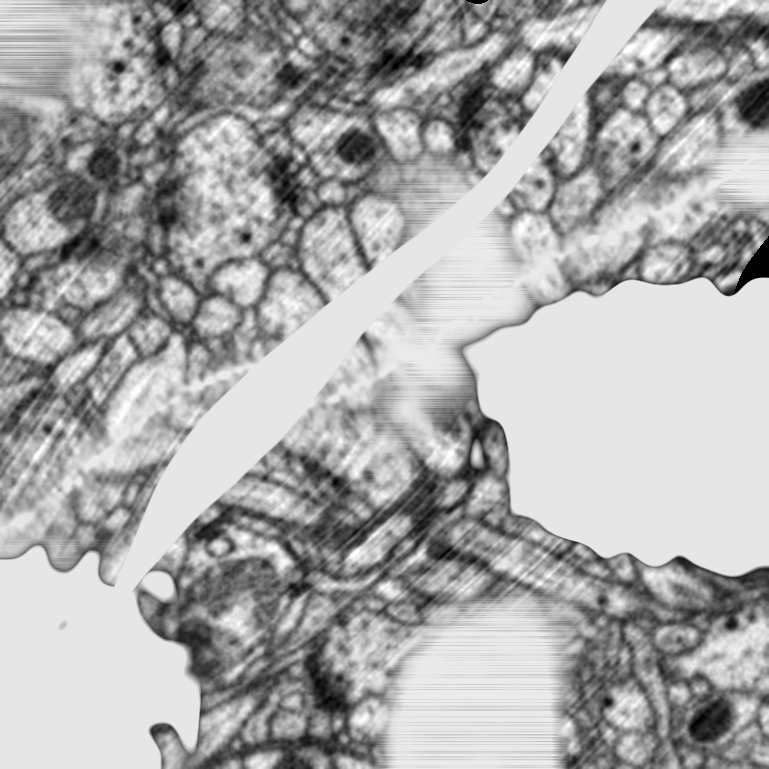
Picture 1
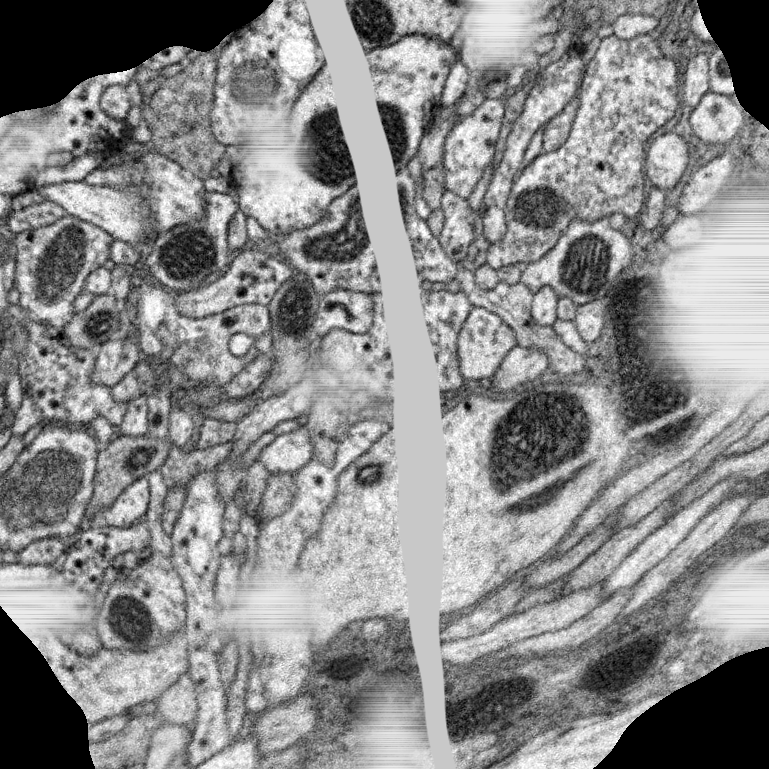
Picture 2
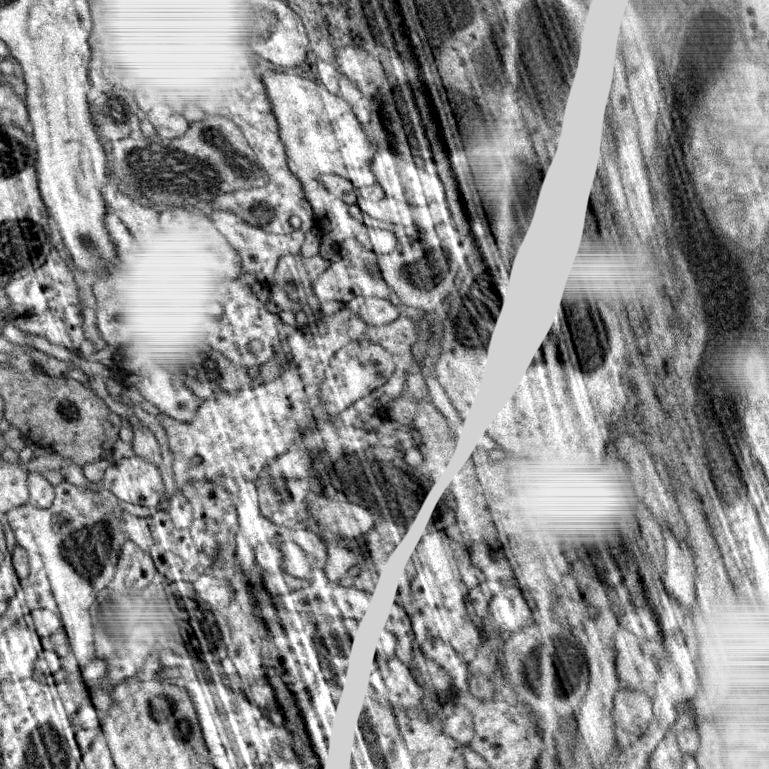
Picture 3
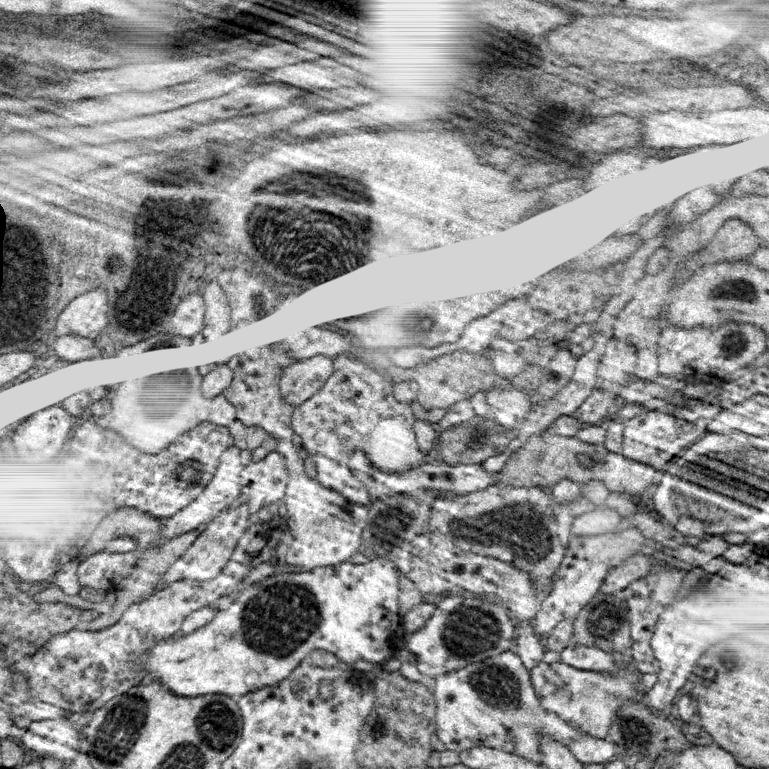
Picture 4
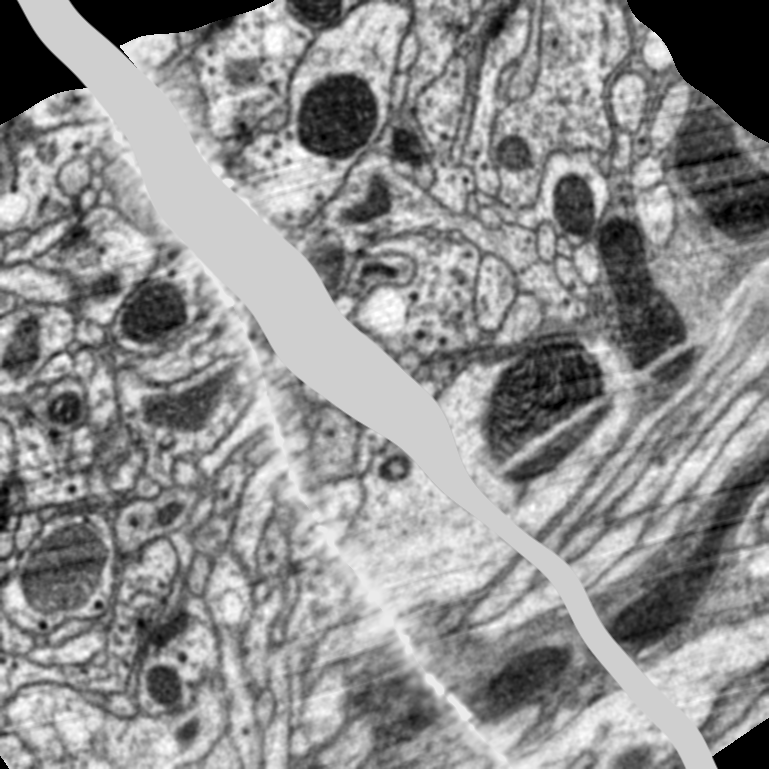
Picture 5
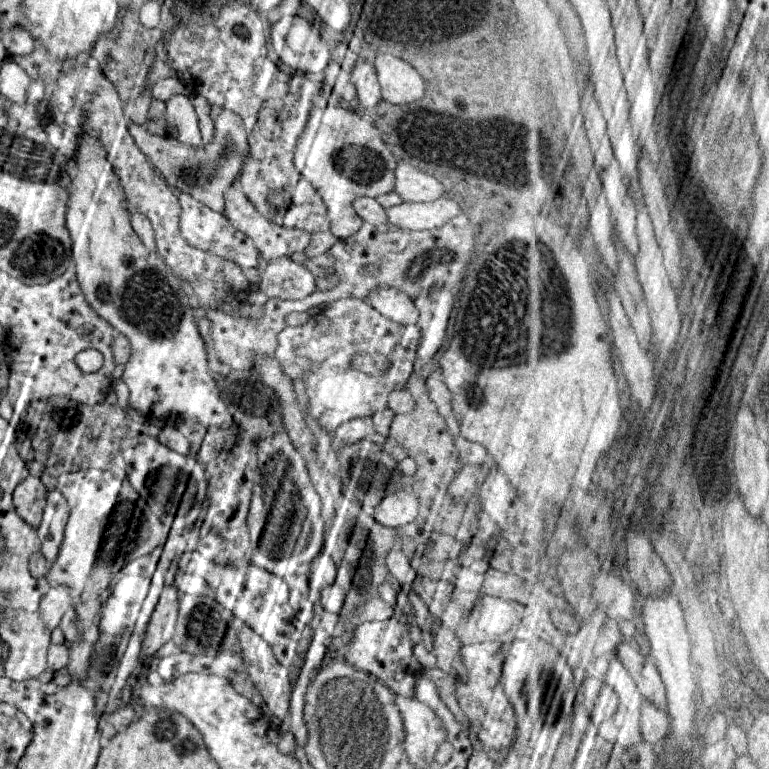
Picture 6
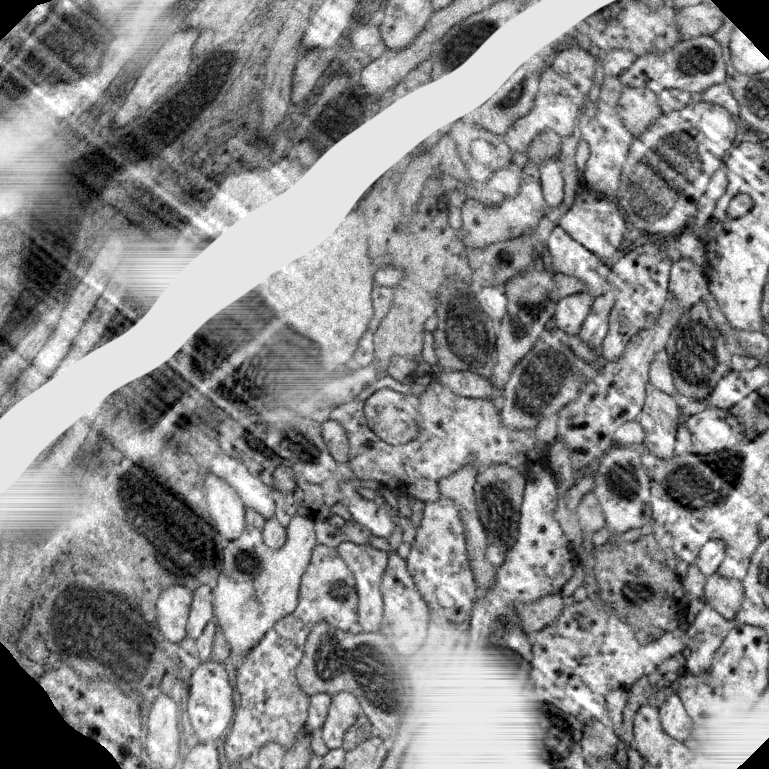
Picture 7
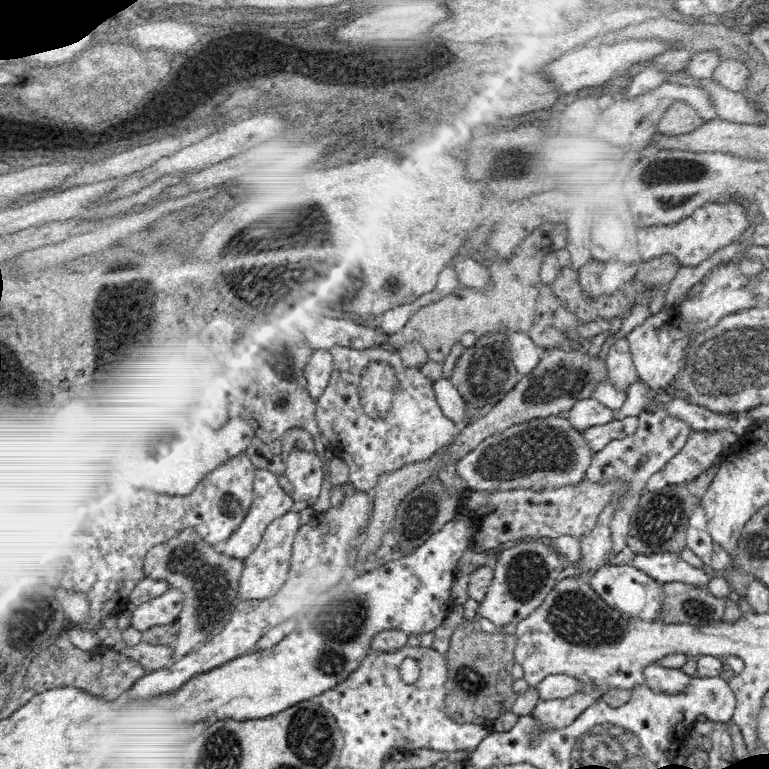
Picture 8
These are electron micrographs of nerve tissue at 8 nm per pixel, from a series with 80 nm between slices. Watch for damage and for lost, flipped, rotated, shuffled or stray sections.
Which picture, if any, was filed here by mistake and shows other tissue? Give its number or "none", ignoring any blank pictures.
1

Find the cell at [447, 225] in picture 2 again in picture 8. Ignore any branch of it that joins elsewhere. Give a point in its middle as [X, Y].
[303, 469]

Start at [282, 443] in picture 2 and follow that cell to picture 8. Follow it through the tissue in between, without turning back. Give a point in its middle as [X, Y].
[525, 355]

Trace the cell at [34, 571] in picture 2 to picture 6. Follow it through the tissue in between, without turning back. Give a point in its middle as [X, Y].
[424, 732]

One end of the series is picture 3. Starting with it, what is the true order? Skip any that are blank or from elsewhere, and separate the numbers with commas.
3, 7, 8, 6, 4, 5, 2

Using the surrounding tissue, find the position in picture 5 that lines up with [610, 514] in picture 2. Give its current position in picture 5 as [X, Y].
[632, 453]

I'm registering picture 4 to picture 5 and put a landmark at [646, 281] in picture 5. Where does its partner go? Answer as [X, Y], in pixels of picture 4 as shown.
[142, 266]

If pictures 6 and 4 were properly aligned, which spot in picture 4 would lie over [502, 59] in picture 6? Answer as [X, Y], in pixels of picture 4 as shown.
[76, 216]

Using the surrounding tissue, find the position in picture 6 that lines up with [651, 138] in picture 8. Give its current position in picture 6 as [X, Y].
[587, 671]

